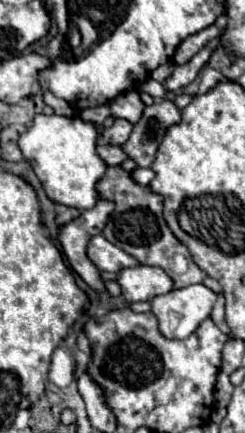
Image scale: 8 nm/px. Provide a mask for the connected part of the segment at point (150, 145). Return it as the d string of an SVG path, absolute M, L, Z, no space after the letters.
M159 101L145 107L141 119L133 125L131 137L123 145L127 157L131 157L139 167L149 167L155 159L157 147L165 131L181 121L181 111L173 101Z

